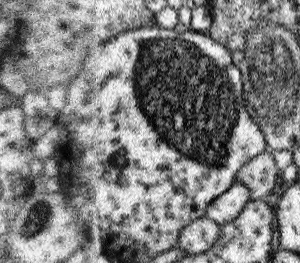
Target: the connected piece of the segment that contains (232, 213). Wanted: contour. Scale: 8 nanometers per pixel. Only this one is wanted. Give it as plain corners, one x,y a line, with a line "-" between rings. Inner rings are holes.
237,181
225,194
218,197
208,210
208,216
221,225
235,221
251,201
251,188

